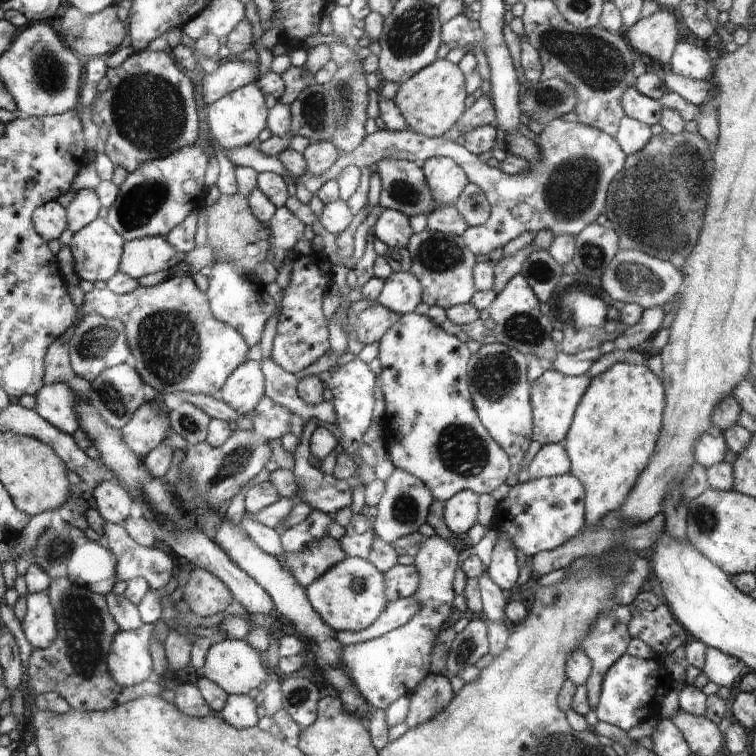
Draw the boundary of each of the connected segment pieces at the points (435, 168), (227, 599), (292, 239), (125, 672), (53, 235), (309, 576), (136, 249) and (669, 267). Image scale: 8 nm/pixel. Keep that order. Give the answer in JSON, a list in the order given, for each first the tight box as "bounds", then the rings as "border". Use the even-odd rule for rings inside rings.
[{"bounds":[421,158,470,207],"border":[[[429,158],[421,169],[430,194],[439,207],[454,205],[462,196],[464,186],[470,184],[470,180],[466,180],[467,174],[464,174],[463,167],[452,158]]]},{"bounds":[184,567,232,618],"border":[[[199,567],[191,572],[191,578],[184,587],[184,598],[191,610],[204,618],[224,612],[232,602],[230,588],[223,579]]]},{"bounds":[269,207,306,271],"border":[[[286,207],[276,209],[269,225],[272,227],[272,251],[275,256],[272,265],[279,271],[284,264],[286,252],[292,250],[302,238],[306,226]]]},{"bounds":[109,623,154,687],"border":[[[146,623],[140,630],[121,631],[116,637],[109,668],[120,686],[132,687],[148,681],[154,672],[151,640],[154,637],[154,623]]]},{"bounds":[34,200,71,240],"border":[[[58,200],[50,201],[35,212],[34,223],[40,234],[50,240],[59,240],[71,225],[68,209]]]},{"bounds":[284,535,346,588],"border":[[[328,535],[310,542],[300,552],[285,552],[284,555],[286,566],[304,588],[346,557],[339,541]]]},{"bounds":[120,236,188,280],"border":[[[167,236],[127,241],[120,271],[140,280],[156,272],[171,271],[188,258]]]},{"bounds":[602,250,684,309],"border":[[[619,250],[602,276],[603,289],[610,298],[625,303],[636,303],[640,308],[649,309],[654,306],[664,306],[675,294],[684,278],[681,270],[671,262],[642,254],[636,250]]]}]

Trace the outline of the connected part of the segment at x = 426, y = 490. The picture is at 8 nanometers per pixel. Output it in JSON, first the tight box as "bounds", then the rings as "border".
{"bounds":[373,467,434,545],"border":[[[396,467],[390,478],[384,482],[384,494],[378,506],[375,506],[378,510],[376,517],[373,518],[375,536],[392,545],[398,538],[418,531],[418,528],[426,522],[426,516],[430,516],[431,505],[434,502],[434,495],[423,479]]]}

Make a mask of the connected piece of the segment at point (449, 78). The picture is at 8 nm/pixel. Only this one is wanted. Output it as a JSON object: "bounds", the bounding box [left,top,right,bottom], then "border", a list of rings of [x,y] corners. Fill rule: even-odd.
{"bounds":[394,59,467,137],"border":[[[446,59],[432,62],[410,80],[400,84],[394,102],[400,109],[408,130],[427,137],[442,137],[466,110],[467,77],[457,64]]]}

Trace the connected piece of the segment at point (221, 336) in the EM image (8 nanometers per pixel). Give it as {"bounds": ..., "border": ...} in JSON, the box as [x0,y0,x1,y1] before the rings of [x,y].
{"bounds":[79,271,250,399],"border":[[[192,271],[184,276],[170,275],[153,287],[138,286],[128,294],[117,293],[108,286],[95,288],[85,293],[79,320],[92,312],[124,322],[136,367],[162,399],[166,394],[186,392],[212,395],[247,361],[250,347],[246,339],[235,327],[212,314],[211,299],[200,290]]]}

